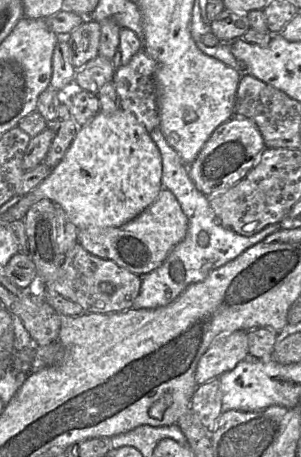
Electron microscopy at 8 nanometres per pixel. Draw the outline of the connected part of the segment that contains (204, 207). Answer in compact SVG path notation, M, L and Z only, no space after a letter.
M160 128L152 130L150 136L162 156L162 187L177 198L188 218L188 229L184 239L170 251L164 262L155 270L141 276L141 289L132 306L135 309L154 309L169 305L189 285L203 281L212 271L280 229L279 223L273 223L252 236L243 236L224 227L211 208L210 199L196 188L188 175L188 167L168 143Z

